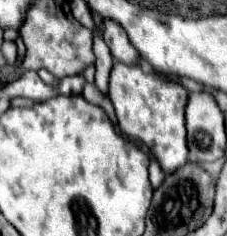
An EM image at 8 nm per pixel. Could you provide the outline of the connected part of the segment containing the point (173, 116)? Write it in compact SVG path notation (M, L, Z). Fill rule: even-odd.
M115 63L109 79L109 99L115 105L119 129L123 135L141 141L149 153L161 165L165 175L177 171L187 163L187 143L185 143L185 87L165 81L157 73L143 73L139 65Z

